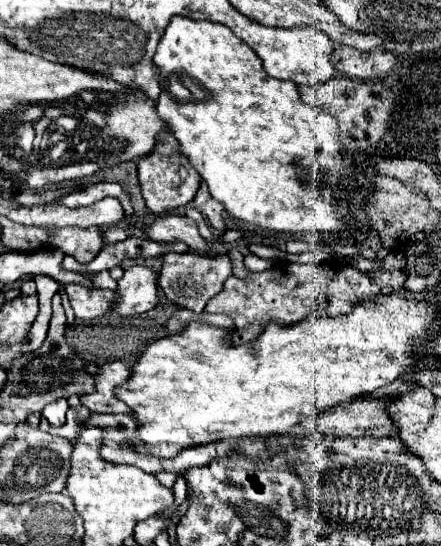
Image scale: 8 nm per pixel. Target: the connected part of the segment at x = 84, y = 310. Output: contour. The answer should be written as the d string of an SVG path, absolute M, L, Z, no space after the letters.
M68 284L64 286L64 290L68 292L70 306L80 320L104 316L112 312L112 302L116 302L116 290L90 290L86 286L84 290L80 290L80 284Z

